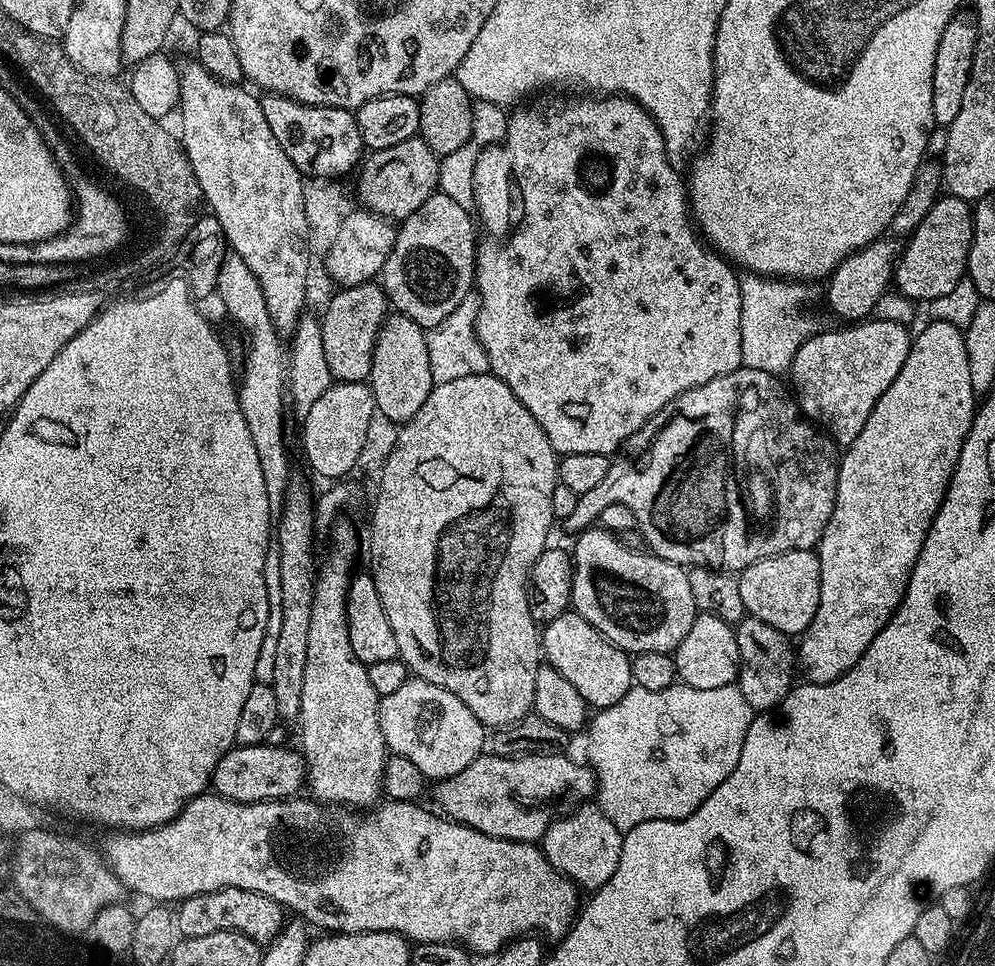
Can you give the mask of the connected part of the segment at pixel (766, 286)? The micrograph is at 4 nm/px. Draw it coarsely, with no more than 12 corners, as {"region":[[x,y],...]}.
{"region":[[740,276],[743,367],[791,369],[818,332],[804,282]]}

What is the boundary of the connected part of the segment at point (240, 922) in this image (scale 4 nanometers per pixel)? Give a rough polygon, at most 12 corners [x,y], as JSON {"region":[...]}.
{"region":[[241,888],[179,901],[184,938],[241,932],[267,946],[286,923],[281,904]]}

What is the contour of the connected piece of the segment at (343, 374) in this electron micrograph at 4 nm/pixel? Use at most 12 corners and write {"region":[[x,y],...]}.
{"region":[[379,283],[336,290],[318,320],[333,381],[367,381],[389,312]]}

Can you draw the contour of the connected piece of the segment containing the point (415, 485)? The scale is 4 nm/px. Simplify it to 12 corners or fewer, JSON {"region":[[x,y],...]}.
{"region":[[488,372],[433,383],[366,552],[399,659],[532,712],[558,453]]}

